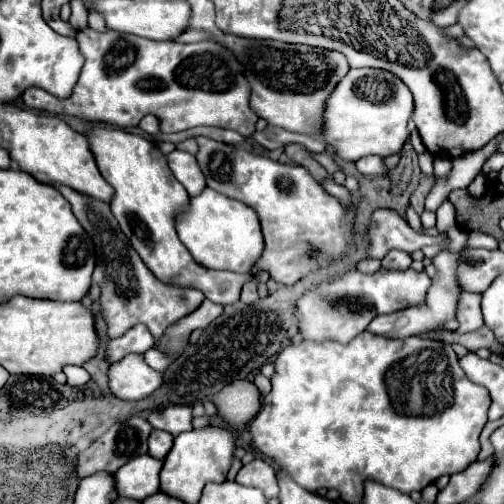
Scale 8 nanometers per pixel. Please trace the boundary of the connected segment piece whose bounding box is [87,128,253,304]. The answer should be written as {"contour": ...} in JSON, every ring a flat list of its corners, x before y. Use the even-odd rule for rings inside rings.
{"contour":[[93,128,87,138,103,178,115,188,111,212,155,278,165,284,177,284,179,288,197,288,205,294,205,298,217,304,233,304,239,300,241,288,253,276,229,270,209,270,197,264,179,240,175,222,177,216,189,208,189,196,169,170,165,154,143,136,125,130]]}

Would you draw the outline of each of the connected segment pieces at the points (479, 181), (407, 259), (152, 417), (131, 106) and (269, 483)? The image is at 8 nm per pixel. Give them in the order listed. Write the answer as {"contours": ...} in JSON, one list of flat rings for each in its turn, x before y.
{"contours":[[[477,174,471,185,469,185,468,191,472,196,479,198,486,193,488,185,488,178,483,174]],[[391,250,381,260,381,268,387,268,387,270,407,270,409,264,411,264,411,256,407,252,401,252,401,250]],[[165,406,149,414,149,424,157,430,165,430,173,436,191,430,191,408,189,406]],[[85,28,77,32,79,52,85,58,79,80,73,88,73,94,65,100,55,98,53,94,41,88,29,88,23,92,23,102,27,108,35,108,51,114,69,114,83,122,103,122,117,128,137,128,143,116,153,114,161,122,161,132,181,132,195,126,217,126,239,132,249,138,255,132,255,122,259,120,249,108,249,84,243,78,243,66,237,58,223,46,213,40,203,40,197,44,179,44,179,42,155,42,133,34,121,34,107,30,103,34]],[[255,458,253,462,245,464,237,474,237,482,243,486,261,488,265,498,277,498,279,496,277,474,275,474,273,466,261,458]]]}

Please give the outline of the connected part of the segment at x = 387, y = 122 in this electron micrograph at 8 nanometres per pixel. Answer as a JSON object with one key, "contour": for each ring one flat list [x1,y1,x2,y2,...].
{"contour":[[355,68,339,80,335,92,327,98,321,140,345,162,355,162,363,156,375,154,384,159,389,154,401,152,409,136,407,120,411,112,413,96,395,74,375,68]]}

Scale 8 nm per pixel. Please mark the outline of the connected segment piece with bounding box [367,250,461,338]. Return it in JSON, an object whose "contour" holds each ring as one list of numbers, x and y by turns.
{"contour":[[443,250,433,258,433,264,437,268,437,276,433,280,433,286,429,288,427,294,427,302,421,308,407,308,401,312,393,312,393,314,381,314,375,320,371,320,371,324,367,326,367,330,371,330,373,334,381,334,385,338,409,338,409,336,419,336,423,332,431,332,431,330,439,330,441,324,449,318,455,318,455,310,457,310,457,298,459,298,459,284,455,278,455,266,457,266,459,254]]}

